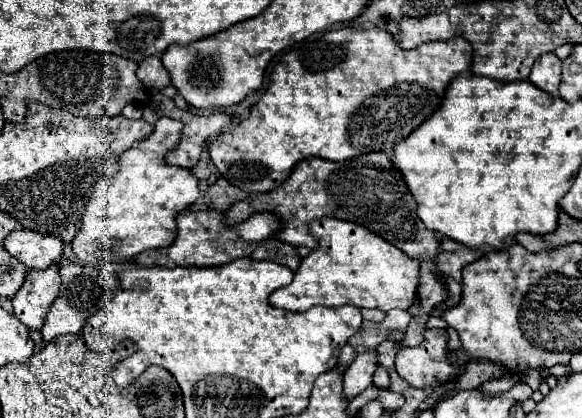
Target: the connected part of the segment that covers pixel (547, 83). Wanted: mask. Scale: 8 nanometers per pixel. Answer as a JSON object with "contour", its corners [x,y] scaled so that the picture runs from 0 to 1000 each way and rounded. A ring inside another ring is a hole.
{"contour":[[[935,127],[931,136],[921,141],[914,175],[911,175],[911,199],[924,203],[924,213],[959,227],[959,203],[962,203],[962,160],[966,146],[955,136],[955,127]]]}

